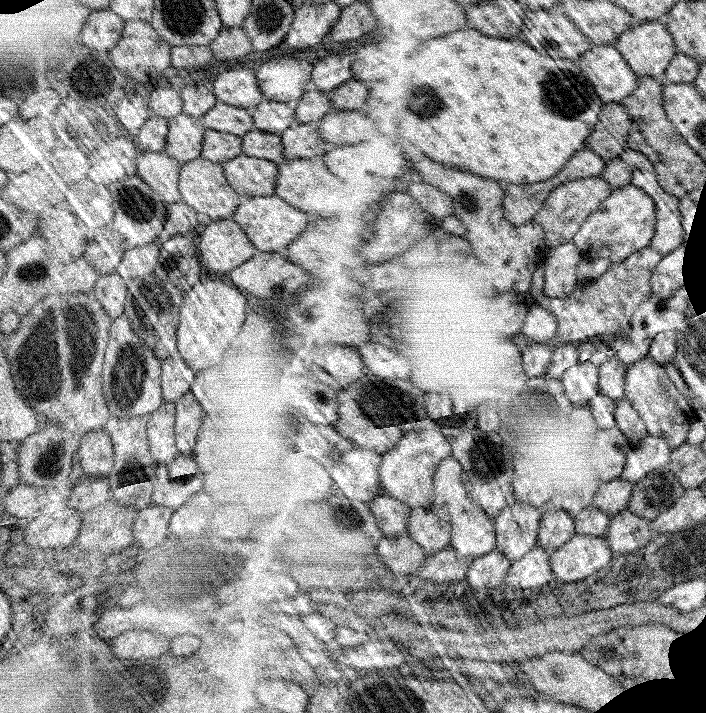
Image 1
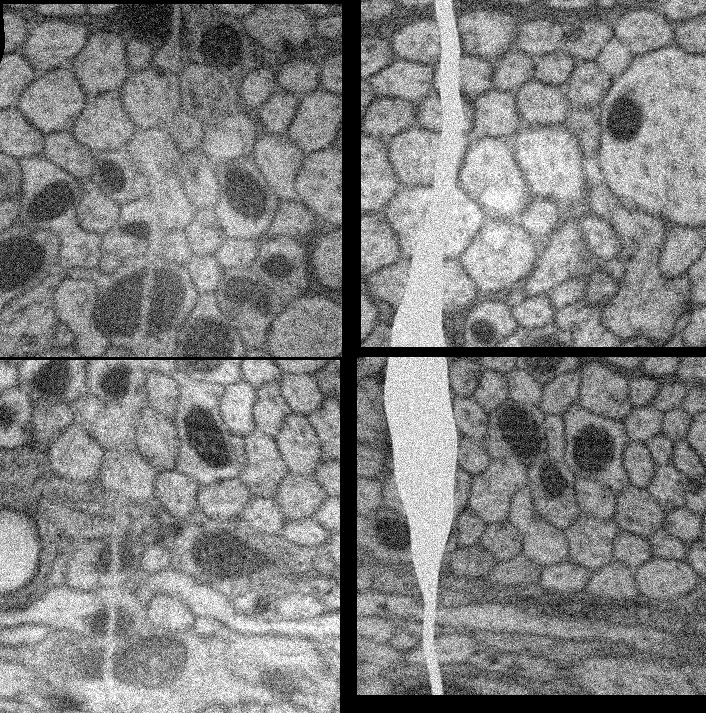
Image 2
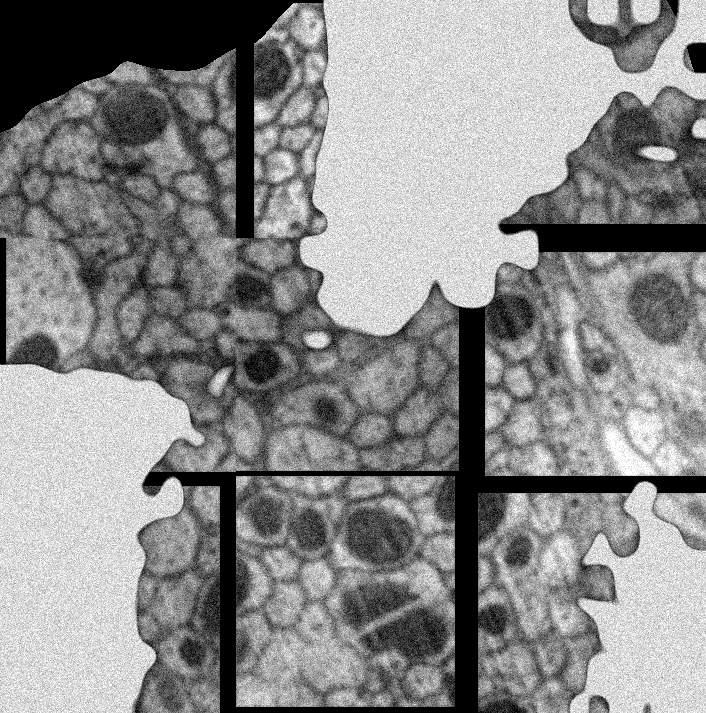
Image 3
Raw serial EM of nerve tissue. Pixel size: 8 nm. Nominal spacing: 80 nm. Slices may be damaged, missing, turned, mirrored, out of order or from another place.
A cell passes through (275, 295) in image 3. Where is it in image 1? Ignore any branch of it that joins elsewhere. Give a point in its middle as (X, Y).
(387, 362)

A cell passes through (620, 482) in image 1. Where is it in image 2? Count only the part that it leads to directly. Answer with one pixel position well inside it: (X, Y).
(685, 524)

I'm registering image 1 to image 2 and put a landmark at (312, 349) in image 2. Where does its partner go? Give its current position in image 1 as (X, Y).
(213, 336)

